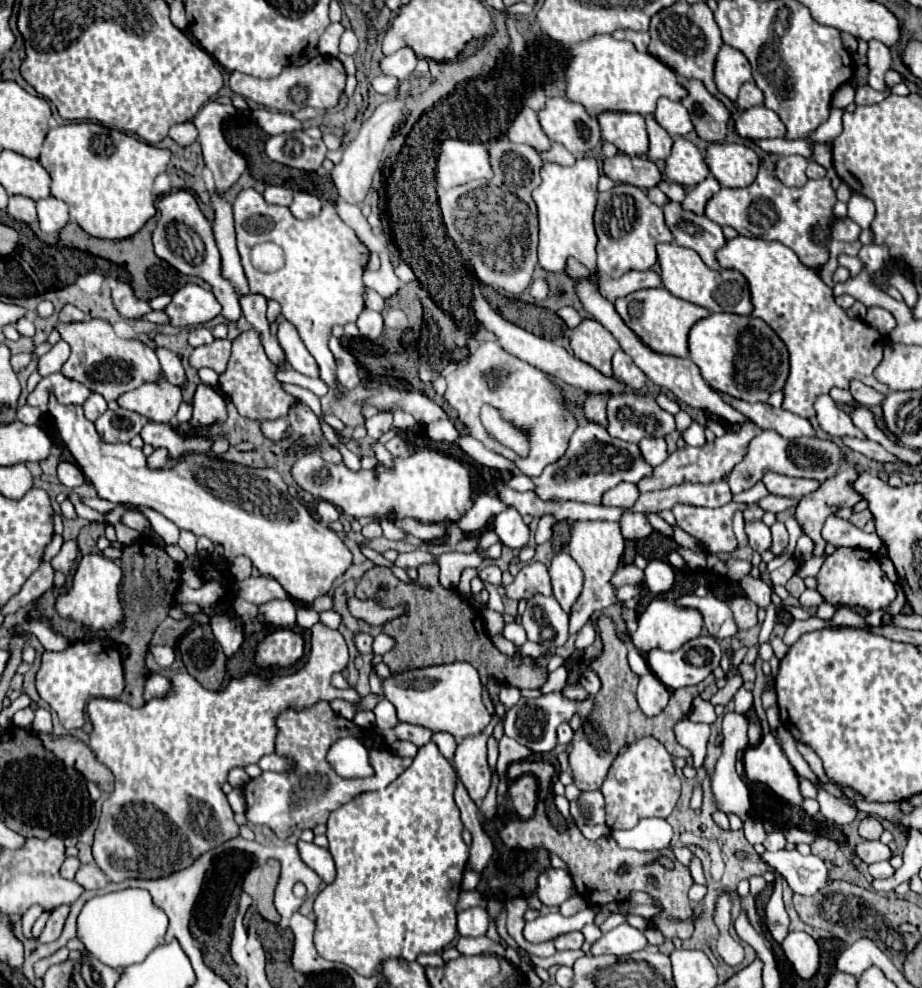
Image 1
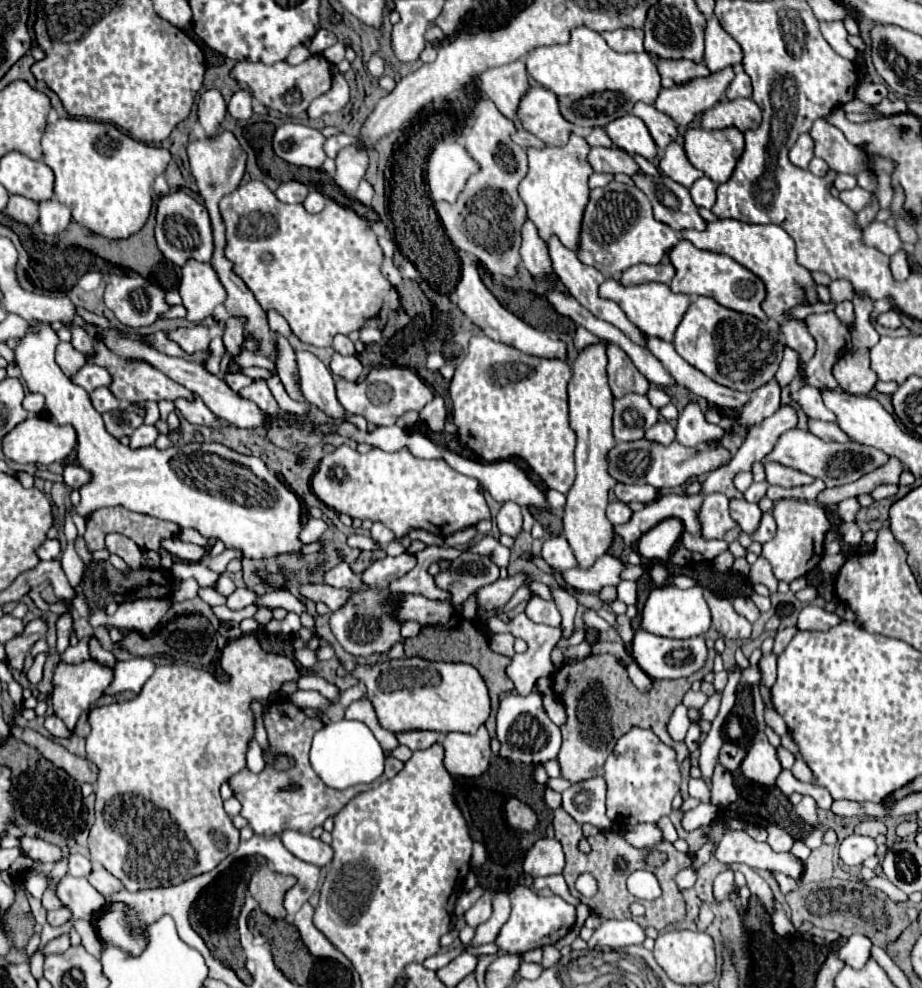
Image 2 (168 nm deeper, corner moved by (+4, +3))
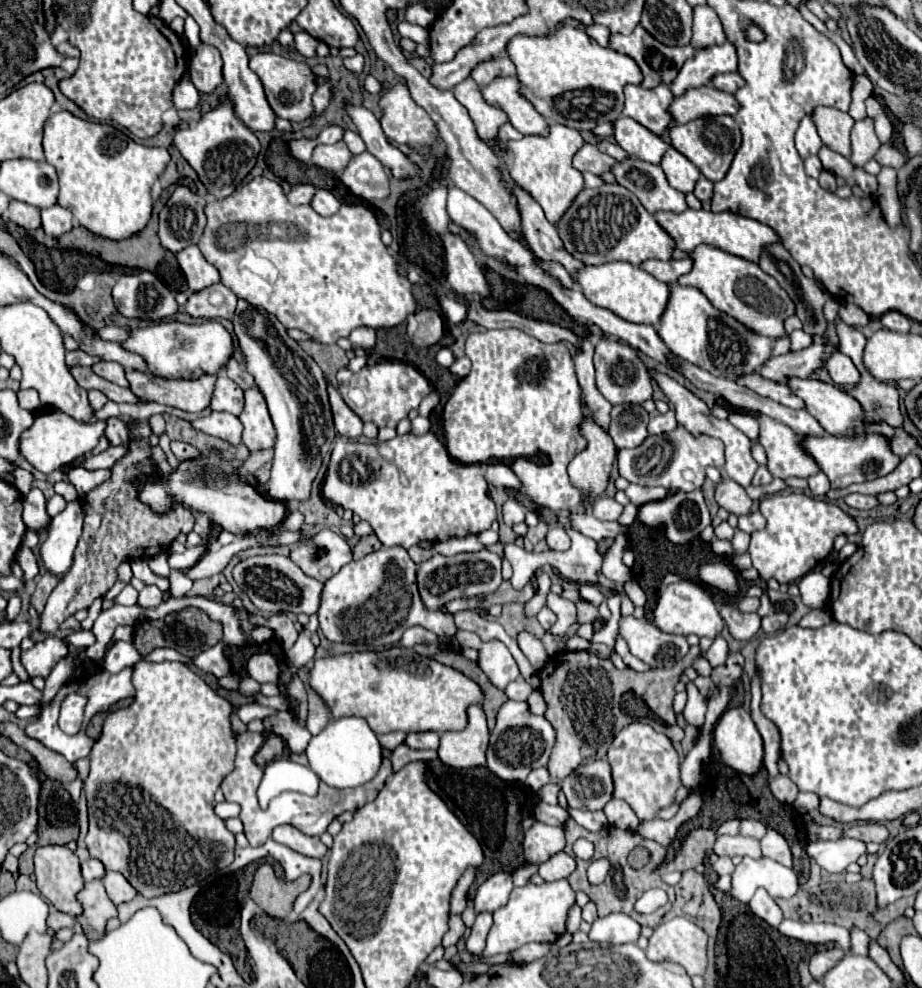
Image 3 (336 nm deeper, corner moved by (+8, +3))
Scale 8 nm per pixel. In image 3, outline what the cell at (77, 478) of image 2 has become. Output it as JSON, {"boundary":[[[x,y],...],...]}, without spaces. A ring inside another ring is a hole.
{"boundary":[[[74,466],[68,470],[68,480],[78,490],[78,496],[88,494],[108,478],[110,478],[110,470],[86,470],[84,466]]]}

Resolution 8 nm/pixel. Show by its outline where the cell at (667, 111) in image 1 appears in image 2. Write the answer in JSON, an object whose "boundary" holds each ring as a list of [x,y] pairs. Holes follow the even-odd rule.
{"boundary":[[[728,66],[720,72],[712,72],[704,78],[688,80],[686,84],[676,84],[674,88],[664,88],[654,106],[660,112],[666,112],[676,124],[688,126],[698,114],[712,108],[724,98],[728,84],[734,78],[734,66]]]}

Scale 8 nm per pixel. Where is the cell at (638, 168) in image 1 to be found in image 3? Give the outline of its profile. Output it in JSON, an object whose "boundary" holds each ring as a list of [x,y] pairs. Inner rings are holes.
{"boundary":[[[584,144],[576,156],[574,156],[574,168],[580,172],[592,172],[592,174],[604,174],[612,170],[616,160],[604,152],[598,150],[596,144]]]}

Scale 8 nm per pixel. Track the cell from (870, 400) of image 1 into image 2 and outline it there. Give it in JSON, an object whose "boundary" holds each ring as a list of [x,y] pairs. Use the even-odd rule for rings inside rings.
{"boundary":[[[868,348],[848,350],[834,366],[834,378],[850,394],[868,394],[876,384],[876,372],[870,368]]]}

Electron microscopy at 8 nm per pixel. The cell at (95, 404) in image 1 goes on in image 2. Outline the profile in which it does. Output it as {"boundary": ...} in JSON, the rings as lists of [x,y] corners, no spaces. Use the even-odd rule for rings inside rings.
{"boundary":[[[96,388],[92,394],[90,394],[90,400],[94,404],[94,408],[102,414],[102,412],[110,412],[110,410],[116,410],[120,406],[120,402],[114,398],[114,394],[108,390],[108,388]]]}

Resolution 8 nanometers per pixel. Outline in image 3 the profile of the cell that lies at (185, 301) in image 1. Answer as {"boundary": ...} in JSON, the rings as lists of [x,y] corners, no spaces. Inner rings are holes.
{"boundary":[[[188,246],[176,254],[176,260],[186,276],[186,286],[190,292],[200,292],[212,284],[220,282],[218,270],[206,262],[198,246]]]}

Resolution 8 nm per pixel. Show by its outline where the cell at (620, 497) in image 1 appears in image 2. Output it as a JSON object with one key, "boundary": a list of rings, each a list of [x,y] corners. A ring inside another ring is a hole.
{"boundary":[[[616,484],[614,492],[622,502],[642,502],[642,504],[648,504],[658,496],[658,490],[646,484]]]}

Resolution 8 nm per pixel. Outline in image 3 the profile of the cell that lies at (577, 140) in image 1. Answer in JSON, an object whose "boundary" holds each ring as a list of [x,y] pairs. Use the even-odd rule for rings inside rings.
{"boundary":[[[516,78],[494,80],[494,84],[482,88],[482,96],[488,104],[502,108],[508,114],[510,124],[518,132],[532,136],[548,136],[550,124],[534,108],[534,104],[520,94],[520,82]]]}

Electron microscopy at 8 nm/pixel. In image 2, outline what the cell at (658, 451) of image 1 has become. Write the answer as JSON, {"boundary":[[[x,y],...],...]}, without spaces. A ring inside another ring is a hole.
{"boundary":[[[660,420],[652,428],[646,430],[646,438],[652,442],[658,442],[658,444],[670,444],[676,438],[676,430],[672,428],[670,422]]]}

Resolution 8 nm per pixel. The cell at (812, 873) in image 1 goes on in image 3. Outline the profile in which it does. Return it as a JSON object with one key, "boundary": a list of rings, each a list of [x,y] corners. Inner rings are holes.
{"boundary":[[[718,836],[714,844],[714,854],[716,856],[752,856],[752,858],[762,858],[760,842],[748,836]]]}

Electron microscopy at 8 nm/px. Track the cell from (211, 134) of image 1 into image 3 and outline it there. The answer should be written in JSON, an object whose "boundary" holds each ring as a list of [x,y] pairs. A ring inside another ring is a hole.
{"boundary":[[[200,44],[190,64],[192,84],[200,94],[212,94],[222,82],[222,58],[214,46]]]}

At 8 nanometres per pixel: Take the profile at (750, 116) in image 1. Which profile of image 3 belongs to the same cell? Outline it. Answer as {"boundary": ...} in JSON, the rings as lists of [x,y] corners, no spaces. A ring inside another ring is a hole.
{"boundary":[[[700,86],[688,90],[684,96],[674,98],[670,104],[670,114],[674,122],[688,124],[702,116],[734,116],[740,104],[732,94],[718,92],[714,86]]]}

